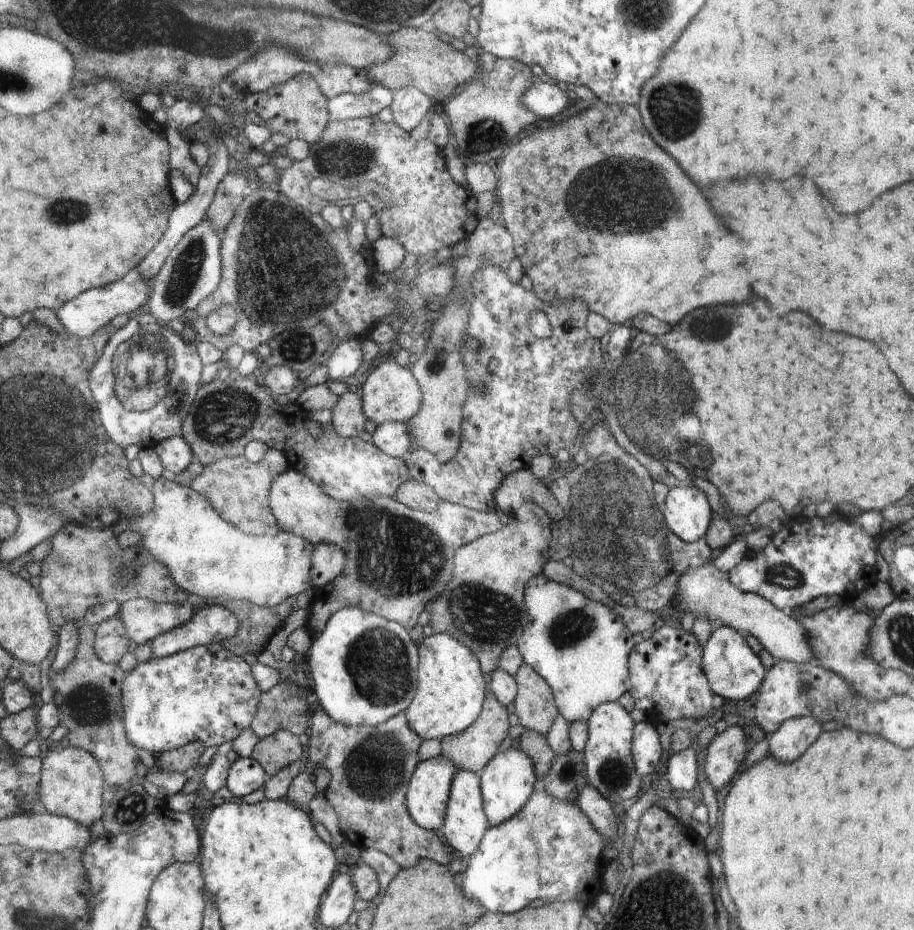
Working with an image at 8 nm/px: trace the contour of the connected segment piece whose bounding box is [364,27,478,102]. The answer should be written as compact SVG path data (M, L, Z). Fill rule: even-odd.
M407 27L400 32L394 32L385 36L391 48L394 50L394 56L384 63L372 64L365 68L368 81L371 84L381 85L388 90L395 92L397 89L415 87L429 98L438 94L437 101L444 98L452 98L452 90L460 84L470 84L472 76L476 74L478 66L476 62L472 62L468 56L464 56L462 52L456 52L449 44L440 42L440 38L436 33L420 34L418 28Z

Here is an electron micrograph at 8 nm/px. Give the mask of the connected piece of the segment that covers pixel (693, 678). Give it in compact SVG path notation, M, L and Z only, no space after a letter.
M660 626L651 638L631 651L632 682L628 688L634 708L658 716L700 716L712 708L711 684L703 671L703 647L696 636L684 628Z

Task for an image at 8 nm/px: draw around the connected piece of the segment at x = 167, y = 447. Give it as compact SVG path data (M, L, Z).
M182 435L168 438L168 441L162 442L155 450L160 454L165 468L175 475L186 472L194 462L192 446Z

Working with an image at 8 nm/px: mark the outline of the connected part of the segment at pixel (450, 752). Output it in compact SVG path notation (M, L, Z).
M486 694L480 716L470 724L463 733L456 734L454 737L445 737L441 739L440 756L454 763L456 768L472 770L474 773L483 773L482 768L488 766L488 760L496 756L500 750L502 740L508 734L508 712L503 704L495 698L494 694Z

